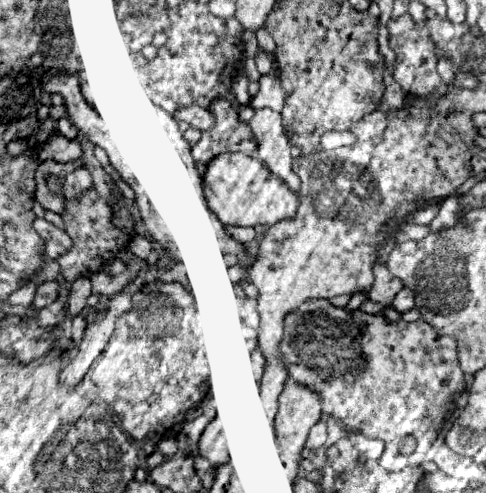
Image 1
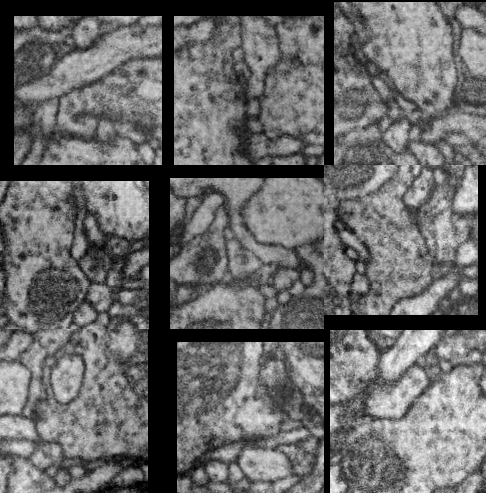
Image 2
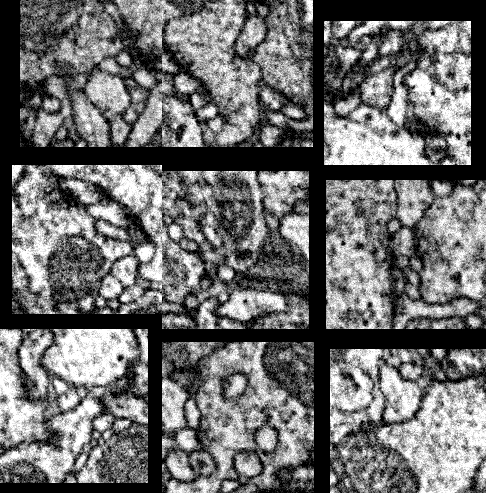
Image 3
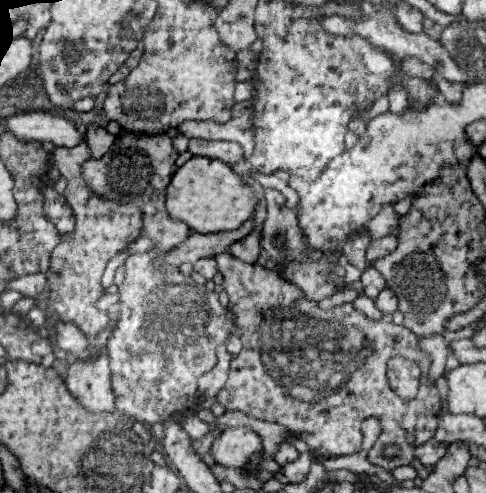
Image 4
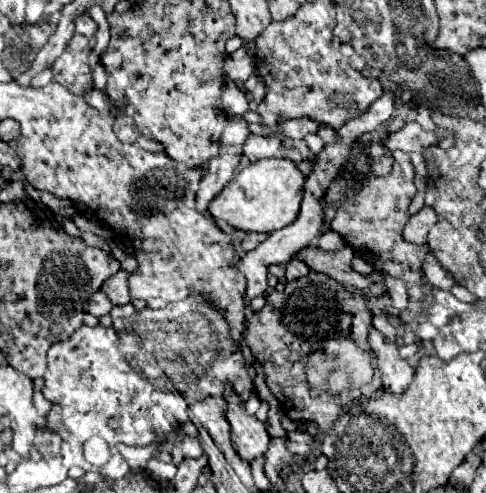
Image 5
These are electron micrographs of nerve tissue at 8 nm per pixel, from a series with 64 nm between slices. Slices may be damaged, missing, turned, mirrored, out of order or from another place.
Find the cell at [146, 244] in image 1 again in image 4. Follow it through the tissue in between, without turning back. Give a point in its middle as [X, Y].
[142, 244]

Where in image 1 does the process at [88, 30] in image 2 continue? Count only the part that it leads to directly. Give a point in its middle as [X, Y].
[398, 25]

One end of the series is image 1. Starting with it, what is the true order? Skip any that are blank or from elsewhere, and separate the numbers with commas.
1, 5, 3, 4, 2

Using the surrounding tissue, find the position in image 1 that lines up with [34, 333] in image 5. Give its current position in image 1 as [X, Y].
[469, 327]

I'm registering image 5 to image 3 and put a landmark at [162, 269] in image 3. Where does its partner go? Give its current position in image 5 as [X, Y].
[340, 99]

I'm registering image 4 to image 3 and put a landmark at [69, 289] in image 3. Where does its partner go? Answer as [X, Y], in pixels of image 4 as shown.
[427, 305]

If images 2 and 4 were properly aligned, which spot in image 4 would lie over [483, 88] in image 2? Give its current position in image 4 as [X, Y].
[11, 87]

